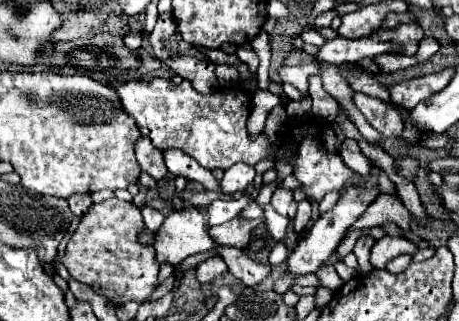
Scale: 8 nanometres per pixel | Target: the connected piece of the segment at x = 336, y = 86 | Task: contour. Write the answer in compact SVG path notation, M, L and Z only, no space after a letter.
M320 63L320 69L322 69L322 83L324 83L324 89L338 101L340 109L344 111L344 115L358 127L358 131L360 131L370 143L378 143L380 133L376 133L376 131L372 129L372 125L368 125L368 121L364 119L364 115L356 109L354 99L352 99L352 97L354 97L354 91L352 91L350 85L340 77L338 67Z

